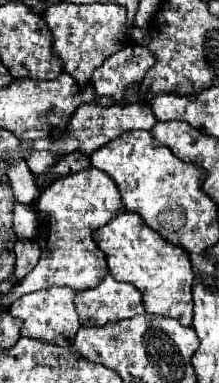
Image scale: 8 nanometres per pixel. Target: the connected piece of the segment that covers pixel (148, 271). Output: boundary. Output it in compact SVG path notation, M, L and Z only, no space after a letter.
M123 210L105 226L93 234L95 244L107 258L109 274L119 282L133 284L145 302L145 312L175 318L183 326L191 326L193 300L191 300L191 276L193 266L189 252L165 240L159 232L153 232L137 212Z

